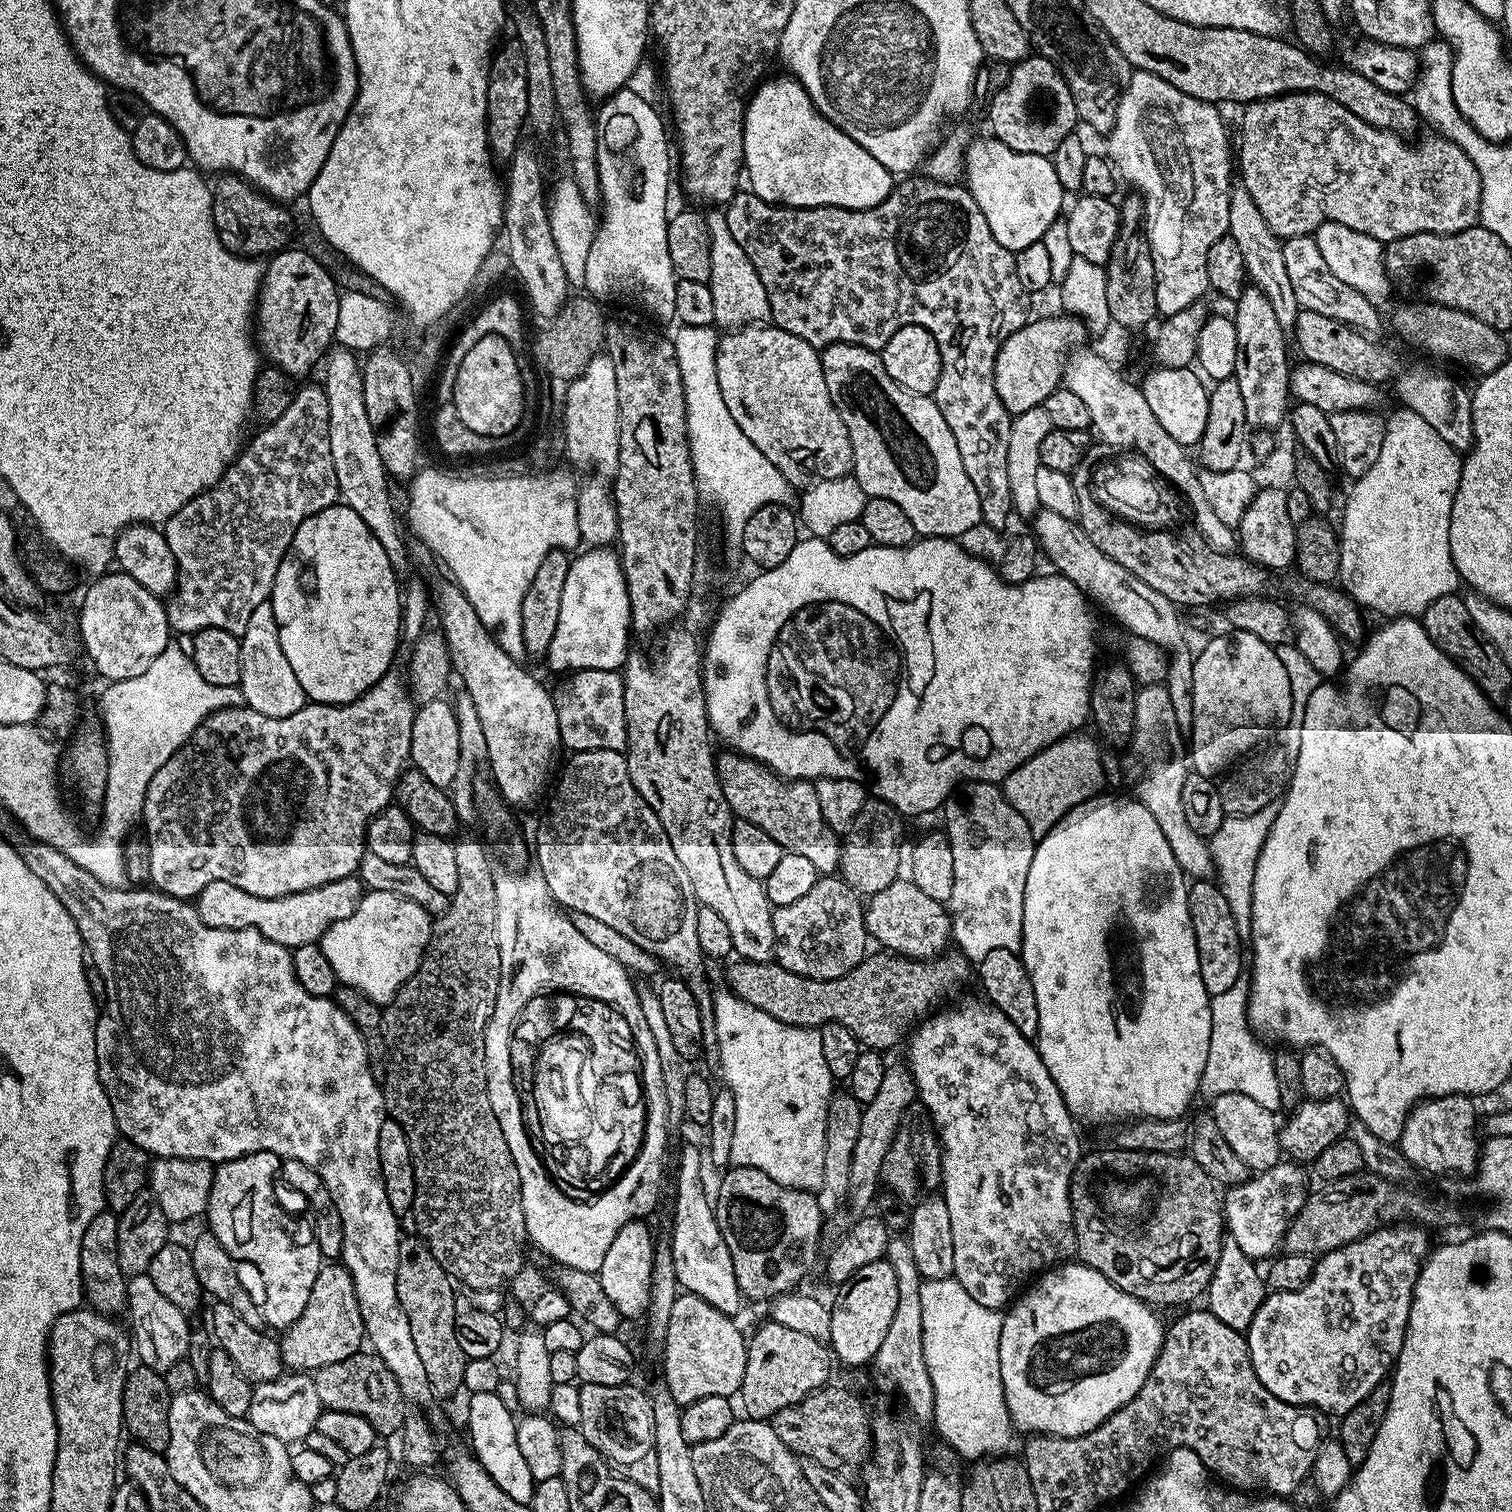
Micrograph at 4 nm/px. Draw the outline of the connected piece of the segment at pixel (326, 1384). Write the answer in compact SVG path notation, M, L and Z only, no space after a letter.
M371 1351L355 1352L350 1358L342 1358L342 1362L334 1362L330 1366L322 1366L314 1373L316 1389L321 1405L327 1410L338 1410L346 1414L358 1414L374 1426L377 1437L392 1436L401 1431L406 1419L406 1401L394 1374Z

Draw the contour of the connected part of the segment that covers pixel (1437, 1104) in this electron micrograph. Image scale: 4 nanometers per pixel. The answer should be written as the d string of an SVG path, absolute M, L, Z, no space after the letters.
M1438 1096L1422 1100L1413 1108L1398 1141L1400 1153L1412 1163L1413 1169L1457 1172L1460 1176L1470 1177L1477 1171L1481 1158L1482 1136L1478 1131L1476 1108L1472 1104L1475 1103L1470 1096Z

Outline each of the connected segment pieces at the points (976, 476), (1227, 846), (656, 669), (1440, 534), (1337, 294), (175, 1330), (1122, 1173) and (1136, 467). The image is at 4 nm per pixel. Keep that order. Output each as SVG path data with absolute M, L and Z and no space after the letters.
M923 174L913 175L911 178L895 185L892 193L873 208L866 210L846 210L826 206L825 208L785 208L778 204L768 204L758 198L750 190L737 191L736 197L728 201L724 217L730 226L730 234L734 234L734 242L746 250L746 258L758 270L758 278L762 278L762 286L766 286L766 294L770 298L771 323L775 327L786 330L806 342L810 342L817 350L823 350L830 344L857 344L863 348L879 349L902 326L907 324L921 324L930 334L934 334L934 342L938 342L940 351L940 386L938 389L938 403L942 410L942 418L946 418L946 426L950 426L950 434L954 434L954 442L958 442L958 454L962 458L962 466L966 466L966 474L970 482L974 482L974 491L978 494L981 521L999 530L1006 529L1008 515L1013 515L1012 495L1010 494L1010 478L1006 474L1006 446L1010 442L1010 426L1013 413L1002 406L1002 398L994 390L994 362L1000 349L1000 343L1014 330L1028 323L1028 300L1022 282L1018 282L1016 269L1016 253L1006 250L990 234L990 226L986 226L986 218L982 210L978 210L978 202L968 193L967 187L959 183L944 184L941 180L929 180Z
M1271 804L1258 810L1258 814L1225 816L1222 826L1218 826L1218 830L1208 840L1215 879L1222 894L1226 894L1226 902L1230 902L1230 914L1234 914L1234 922L1242 934L1252 931L1254 870L1258 866L1258 854L1262 854L1262 846L1274 826L1277 809L1276 804Z
M672 626L663 633L664 641L660 644L660 657L654 660L647 660L642 653L633 651L628 659L624 661L622 669L624 692L625 692L625 722L628 724L628 746L626 755L628 757L628 769L630 770L630 782L642 794L642 798L658 814L662 826L666 830L666 838L670 838L670 846L674 846L674 854L678 854L678 862L686 869L686 874L690 877L690 886L694 886L694 894L701 905L704 904L724 923L723 931L732 939L733 953L741 960L753 960L762 962L771 961L774 956L776 939L774 938L774 926L772 925L772 910L774 905L768 900L768 895L764 892L764 885L761 881L750 878L742 866L738 866L738 858L734 858L734 846L732 845L732 822L733 812L723 797L723 785L720 784L719 774L716 770L717 757L712 754L713 741L710 739L710 729L708 727L708 711L704 706L704 684L702 681L702 648L696 640L684 628Z
M1401 407L1399 411L1387 417L1378 462L1374 462L1366 474L1355 477L1353 484L1356 485L1349 490L1348 501L1344 504L1344 521L1338 524L1339 583L1361 609L1373 608L1376 612L1388 608L1388 587L1416 584L1424 598L1433 600L1453 595L1462 584L1454 558L1450 558L1450 510L1460 481L1461 453L1446 446L1446 441L1431 428L1426 418L1418 418L1409 408Z
M1311 235L1287 237L1283 245L1286 275L1290 278L1290 286L1294 286L1294 298L1298 298L1301 309L1314 310L1314 314L1326 314L1326 318L1334 318L1338 322L1348 324L1358 332L1376 334L1380 328L1381 309L1370 303L1362 294L1358 294L1354 286L1346 286L1346 282L1341 282L1331 272Z
M147 1274L143 1276L133 1276L128 1280L128 1303L126 1305L126 1317L132 1323L130 1327L130 1336L134 1341L134 1352L138 1357L139 1363L144 1364L150 1370L164 1373L170 1370L170 1366L174 1366L178 1361L185 1359L188 1354L188 1343L190 1342L190 1321L189 1317L182 1310L178 1310L178 1306L174 1306L174 1302L169 1302L158 1290L158 1286L154 1286L154 1282Z
M1109 1146L1105 1152L1092 1152L1081 1155L1076 1169L1072 1172L1072 1221L1076 1227L1076 1256L1089 1268L1096 1268L1114 1286L1118 1286L1126 1294L1144 1301L1149 1306L1156 1304L1188 1304L1205 1295L1208 1284L1212 1281L1214 1266L1218 1266L1218 1254L1222 1254L1224 1237L1226 1235L1226 1223L1224 1221L1224 1209L1222 1207L1222 1196L1218 1191L1217 1184L1212 1181L1210 1174L1194 1162L1191 1155L1158 1154L1157 1152L1135 1152L1125 1148Z
M1124 452L1121 454L1116 454L1116 457L1102 463L1099 467L1096 466L1092 471L1092 494L1095 497L1097 501L1101 505L1103 505L1104 508L1107 508L1109 512L1111 512L1113 515L1119 516L1121 519L1126 520L1128 523L1133 523L1139 527L1142 528L1153 528L1156 530L1164 530L1167 528L1172 528L1180 518L1180 504L1182 508L1182 502L1179 496L1179 493L1176 492L1176 490L1172 487L1172 485L1164 479L1163 476L1160 476L1156 474L1156 472L1153 470L1153 467L1150 466L1148 462L1146 462L1144 456L1141 456L1140 453L1133 453L1133 452Z

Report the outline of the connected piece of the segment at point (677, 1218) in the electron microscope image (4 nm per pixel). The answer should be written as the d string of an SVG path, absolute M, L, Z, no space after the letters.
M688 1148L680 1156L680 1170L676 1178L676 1214L674 1216L674 1224L672 1226L672 1232L670 1232L674 1270L676 1271L676 1278L679 1287L683 1289L684 1292L692 1292L696 1296L705 1300L706 1302L710 1302L712 1306L714 1306L718 1310L722 1310L728 1316L735 1317L737 1315L736 1311L738 1311L740 1308L740 1304L742 1305L742 1297L740 1295L740 1287L738 1286L738 1282L736 1281L736 1275L734 1274L734 1258L732 1257L732 1255L730 1254L730 1250L726 1246L726 1238L722 1234L722 1230L720 1229L720 1224L716 1221L716 1214L714 1211L713 1201L710 1199L710 1196L708 1200L708 1192L706 1189L704 1189L704 1180L702 1177L700 1177L700 1154L702 1158L701 1149L699 1152L699 1150L696 1148Z

